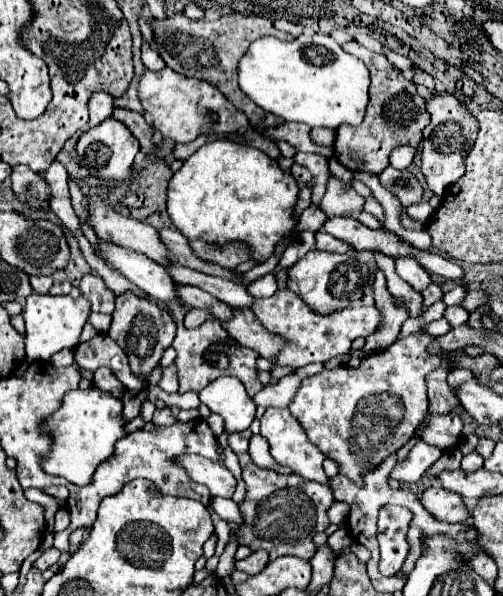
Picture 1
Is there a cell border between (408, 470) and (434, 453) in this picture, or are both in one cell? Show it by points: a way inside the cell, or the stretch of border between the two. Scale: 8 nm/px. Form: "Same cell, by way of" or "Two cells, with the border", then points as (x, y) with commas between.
Same cell, by way of (417, 466)

